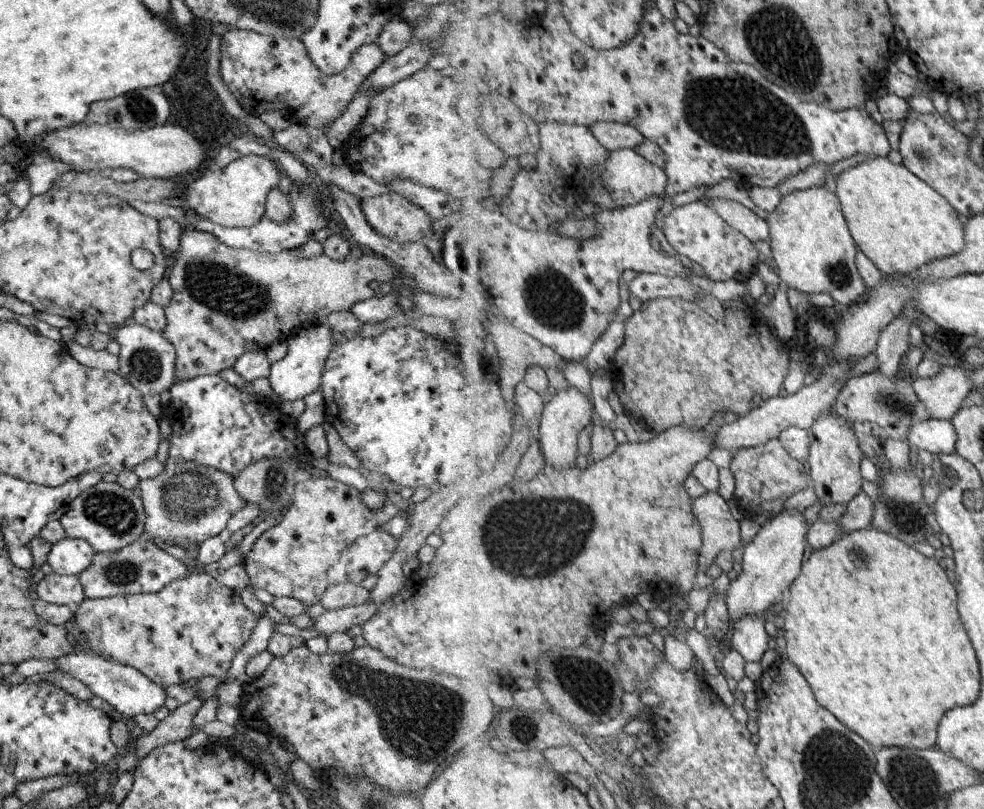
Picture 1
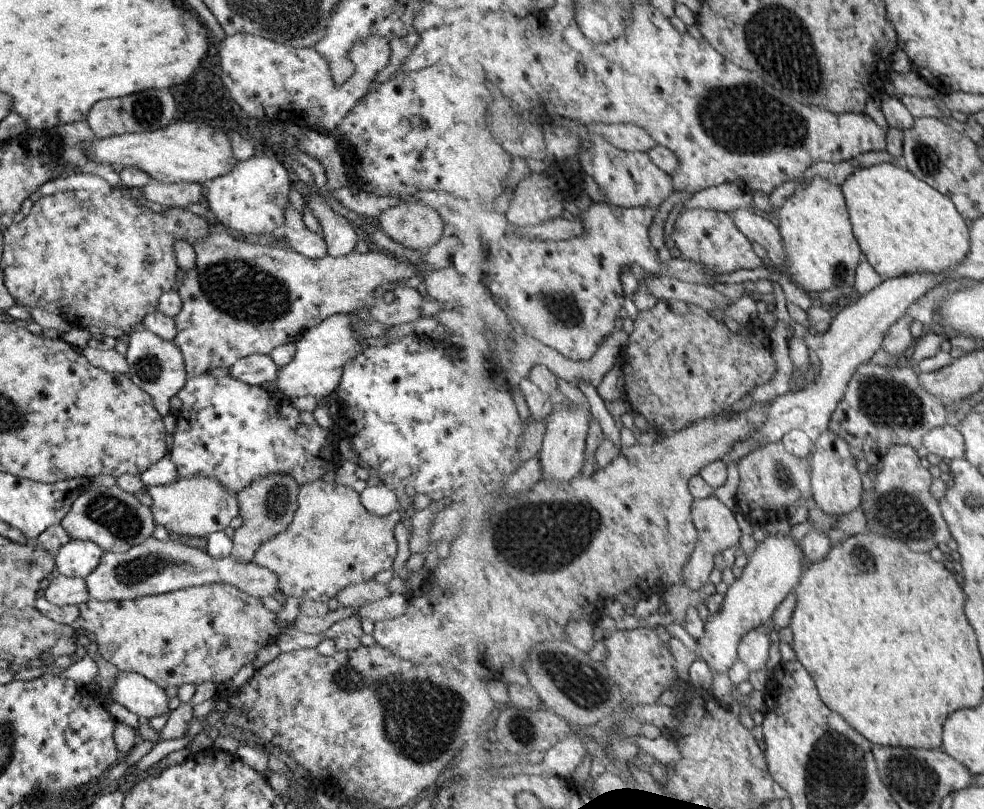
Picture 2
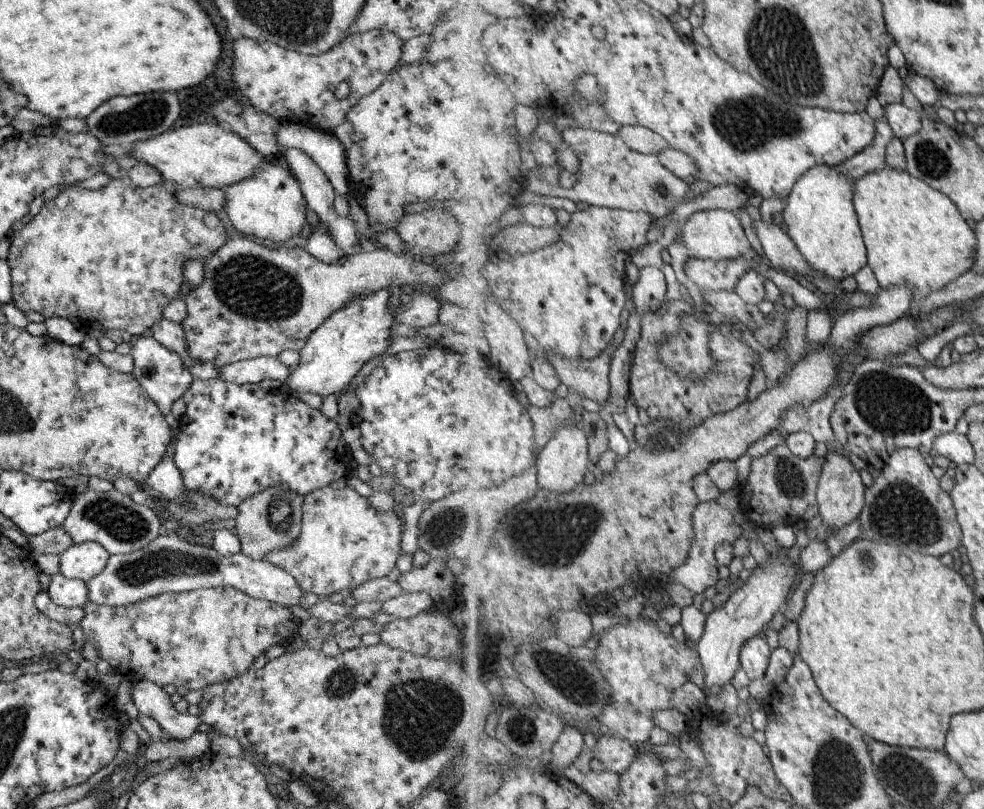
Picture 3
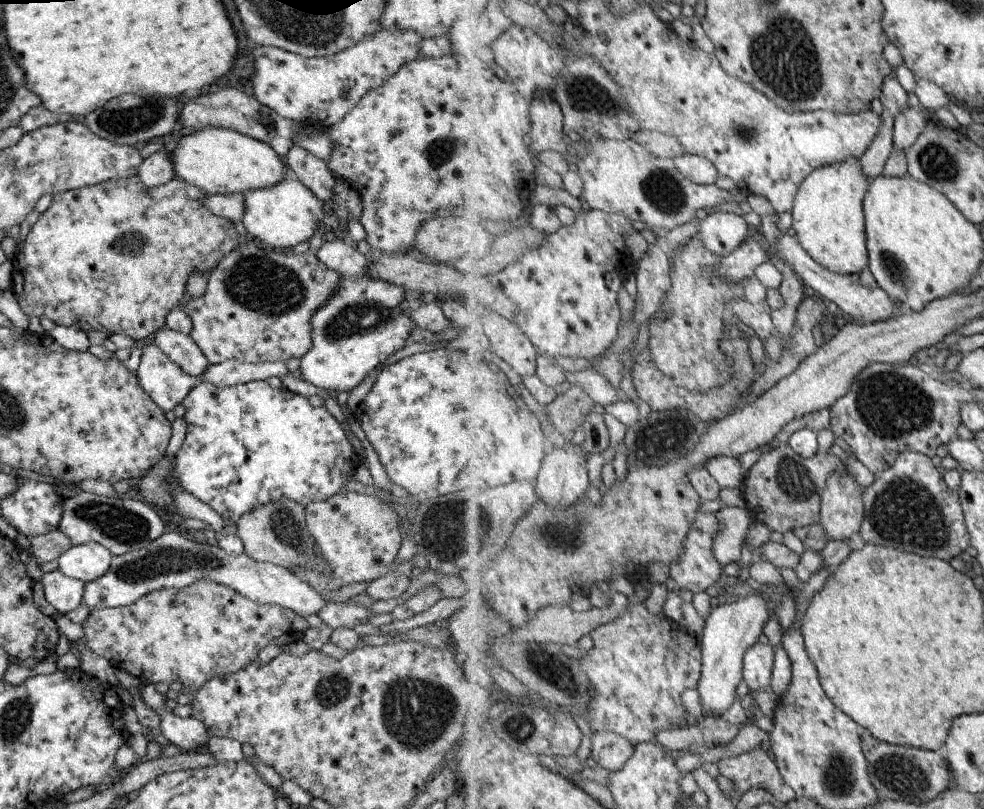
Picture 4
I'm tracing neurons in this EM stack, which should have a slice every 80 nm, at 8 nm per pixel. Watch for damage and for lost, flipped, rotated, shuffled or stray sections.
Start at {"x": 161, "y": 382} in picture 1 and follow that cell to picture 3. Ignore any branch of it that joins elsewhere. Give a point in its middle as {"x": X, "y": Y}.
{"x": 161, "y": 374}

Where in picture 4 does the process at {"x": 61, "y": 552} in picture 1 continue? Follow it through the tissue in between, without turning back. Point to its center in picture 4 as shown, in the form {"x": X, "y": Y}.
{"x": 84, "y": 562}

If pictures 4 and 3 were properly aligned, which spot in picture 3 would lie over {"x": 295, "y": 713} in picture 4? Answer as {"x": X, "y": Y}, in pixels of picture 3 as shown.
{"x": 295, "y": 713}

